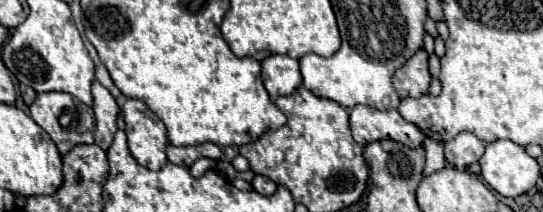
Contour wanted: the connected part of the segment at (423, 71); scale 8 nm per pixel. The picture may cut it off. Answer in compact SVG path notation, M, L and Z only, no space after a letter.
M421 47L411 55L393 75L393 87L401 99L405 97L421 97L429 93L429 85L433 75L427 63L427 51Z

